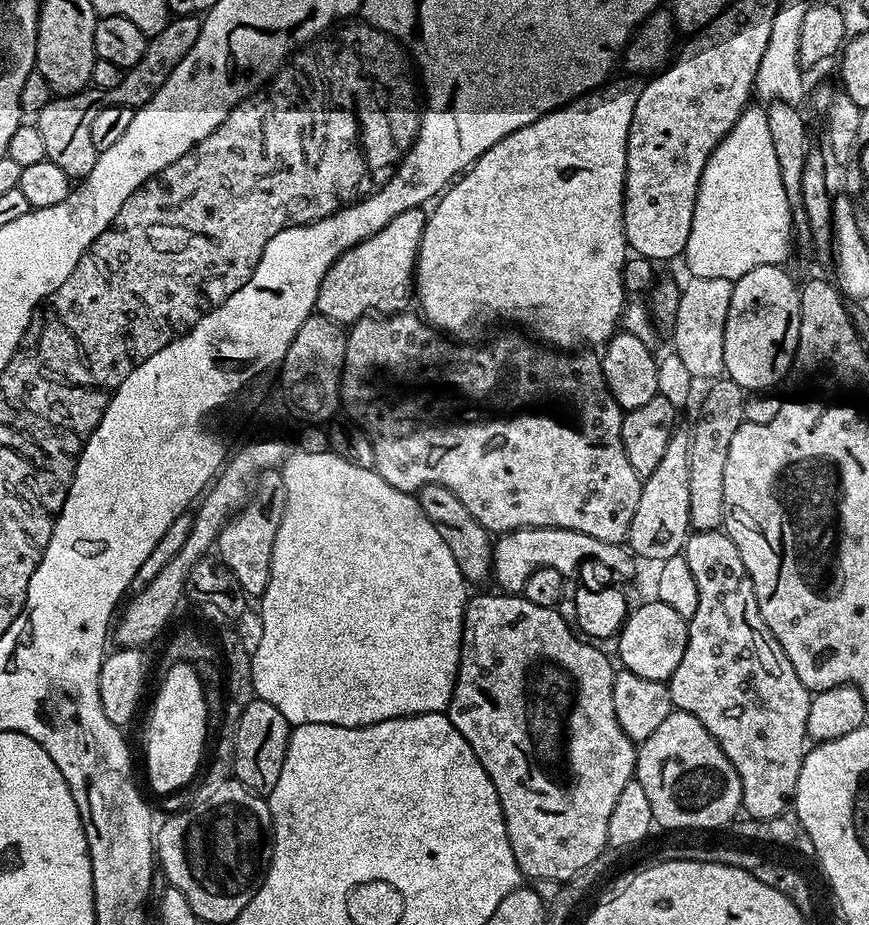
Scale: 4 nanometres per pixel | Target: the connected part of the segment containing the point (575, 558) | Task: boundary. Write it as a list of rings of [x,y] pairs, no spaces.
[[[520,528],[517,532],[503,533],[492,546],[492,576],[501,584],[501,589],[516,594],[523,589],[526,578],[535,568],[558,570],[565,578],[580,568],[580,556],[588,560],[597,560],[604,568],[609,568],[616,576],[632,578],[635,574],[636,556],[623,543],[611,544],[598,538],[590,538],[590,534],[582,534],[574,530],[561,528]]]

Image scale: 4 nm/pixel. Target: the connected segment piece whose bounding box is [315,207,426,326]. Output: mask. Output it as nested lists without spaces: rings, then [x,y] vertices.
[[[423,207],[402,210],[402,214],[390,218],[390,222],[386,222],[386,226],[382,226],[382,230],[370,234],[370,238],[359,240],[353,248],[346,249],[332,263],[330,270],[326,270],[326,274],[322,278],[322,286],[318,286],[315,311],[341,326],[351,326],[364,316],[373,314],[392,316],[395,312],[405,311],[414,296],[414,273],[425,219],[426,212]]]

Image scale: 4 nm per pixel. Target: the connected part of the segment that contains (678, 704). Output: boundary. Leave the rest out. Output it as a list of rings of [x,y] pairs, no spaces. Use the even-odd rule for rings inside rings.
[[[693,531],[682,554],[694,573],[694,582],[698,582],[698,610],[694,610],[692,619],[688,621],[686,654],[682,654],[678,670],[674,670],[672,679],[667,681],[672,707],[694,714],[694,718],[710,730],[718,746],[722,746],[734,770],[738,770],[738,778],[742,778],[743,815],[770,820],[787,811],[796,794],[798,774],[809,743],[806,718],[812,701],[810,689],[798,674],[794,674],[790,658],[786,658],[778,638],[770,634],[770,626],[766,626],[762,610],[758,610],[758,598],[750,574],[746,566],[742,566],[742,554],[738,554],[738,546],[734,546],[727,532]]]

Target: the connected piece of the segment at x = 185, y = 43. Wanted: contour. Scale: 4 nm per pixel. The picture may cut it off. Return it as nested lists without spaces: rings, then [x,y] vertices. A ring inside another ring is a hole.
[[[199,15],[169,19],[163,30],[149,39],[146,54],[138,58],[134,67],[125,71],[124,80],[118,82],[118,86],[110,90],[89,86],[83,92],[75,92],[73,96],[56,96],[46,106],[42,106],[42,110],[35,113],[34,123],[38,134],[42,134],[42,142],[46,145],[46,159],[54,162],[54,166],[66,170],[68,176],[73,178],[88,176],[90,170],[94,170],[94,162],[98,155],[94,142],[90,142],[90,126],[94,126],[94,118],[98,118],[98,114],[110,106],[135,110],[149,104],[152,96],[158,94],[158,90],[162,90],[170,74],[174,74],[178,62],[182,62],[182,58],[186,58],[186,54],[194,50],[194,42],[198,42],[201,23]]]

